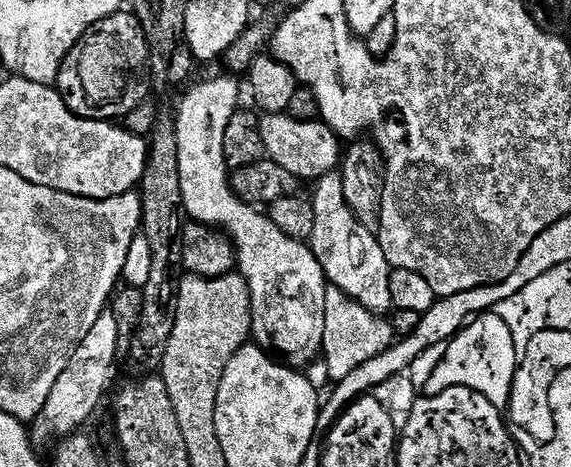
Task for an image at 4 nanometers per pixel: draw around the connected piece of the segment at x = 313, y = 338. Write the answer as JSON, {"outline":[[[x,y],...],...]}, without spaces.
{"outline":[[[225,76],[214,77],[190,90],[180,105],[178,117],[175,116],[182,203],[190,221],[200,221],[204,225],[217,227],[234,242],[237,272],[246,278],[250,288],[252,299],[250,331],[253,340],[263,349],[273,351],[283,362],[294,367],[306,367],[322,352],[328,288],[326,272],[323,271],[322,265],[307,242],[297,241],[284,235],[284,231],[280,231],[280,227],[276,227],[276,223],[272,223],[261,208],[246,205],[235,195],[230,185],[230,168],[224,151],[226,142],[224,134],[228,123],[235,120],[237,116],[236,107],[240,99],[240,87],[237,78]]]}

